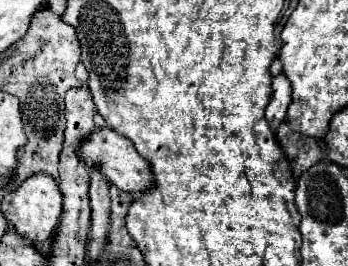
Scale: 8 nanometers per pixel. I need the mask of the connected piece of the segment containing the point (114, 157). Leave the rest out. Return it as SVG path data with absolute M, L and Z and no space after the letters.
M98 130L94 132L88 142L84 142L80 146L80 152L82 152L82 160L88 162L88 168L100 168L104 172L104 176L110 180L110 184L118 186L122 192L130 192L130 194L136 194L136 192L146 192L154 186L154 176L152 176L152 170L150 170L150 164L136 152L134 144L120 136L118 132L114 130Z

